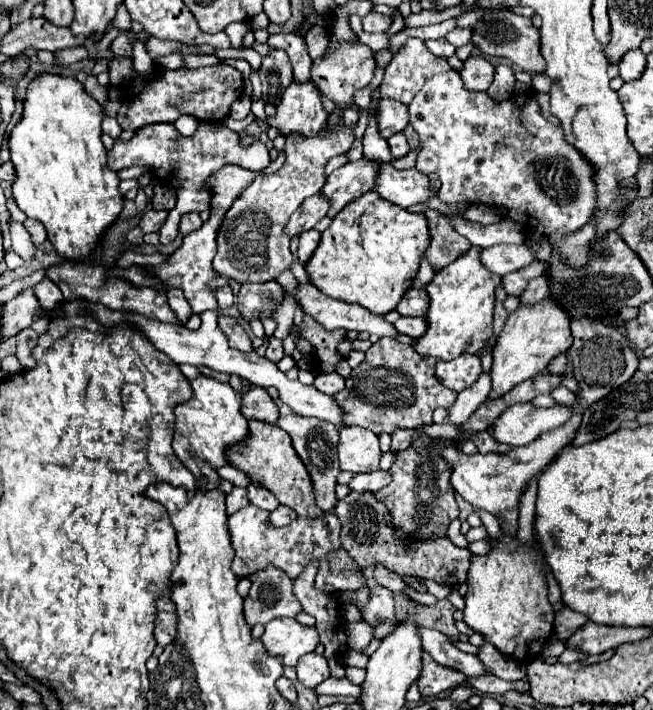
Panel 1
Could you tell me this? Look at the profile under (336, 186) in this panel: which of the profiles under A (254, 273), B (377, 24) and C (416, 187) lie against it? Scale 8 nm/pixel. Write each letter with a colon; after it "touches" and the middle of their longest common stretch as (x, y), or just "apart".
A: touches (324, 183)
B: apart
C: touches (377, 176)

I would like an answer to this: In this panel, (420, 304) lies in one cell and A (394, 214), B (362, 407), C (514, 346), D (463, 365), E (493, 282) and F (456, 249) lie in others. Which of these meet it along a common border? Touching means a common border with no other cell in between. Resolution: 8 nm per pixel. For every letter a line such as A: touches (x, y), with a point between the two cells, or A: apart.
A: touches (402, 297)
B: apart
C: apart
D: apart
E: touches (429, 301)
F: apart

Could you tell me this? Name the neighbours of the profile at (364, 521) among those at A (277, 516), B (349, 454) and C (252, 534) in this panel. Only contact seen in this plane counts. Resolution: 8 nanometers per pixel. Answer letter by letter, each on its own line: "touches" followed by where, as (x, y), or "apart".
A: apart
B: apart
C: touches (340, 529)

